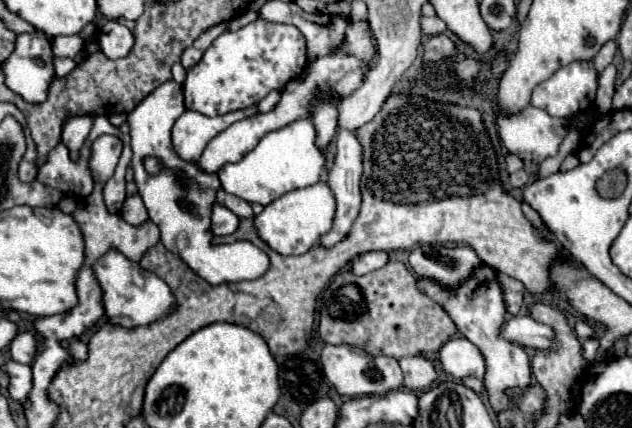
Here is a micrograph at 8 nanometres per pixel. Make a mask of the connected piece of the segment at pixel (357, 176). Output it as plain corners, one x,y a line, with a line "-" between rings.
340,128
338,130
338,142
336,142
338,150
336,150
336,158
334,158
334,164
332,168
328,170
328,186
332,188
334,196
336,196
336,204
338,204
338,210
336,210
336,220
334,220
334,226
328,234
324,234
320,238
320,244
324,248
332,248
336,246
352,228
358,212
360,212
360,202
362,202
362,194
360,194
360,180
362,180
362,158
364,158
364,150
362,150
362,144
356,136
354,130
344,130

